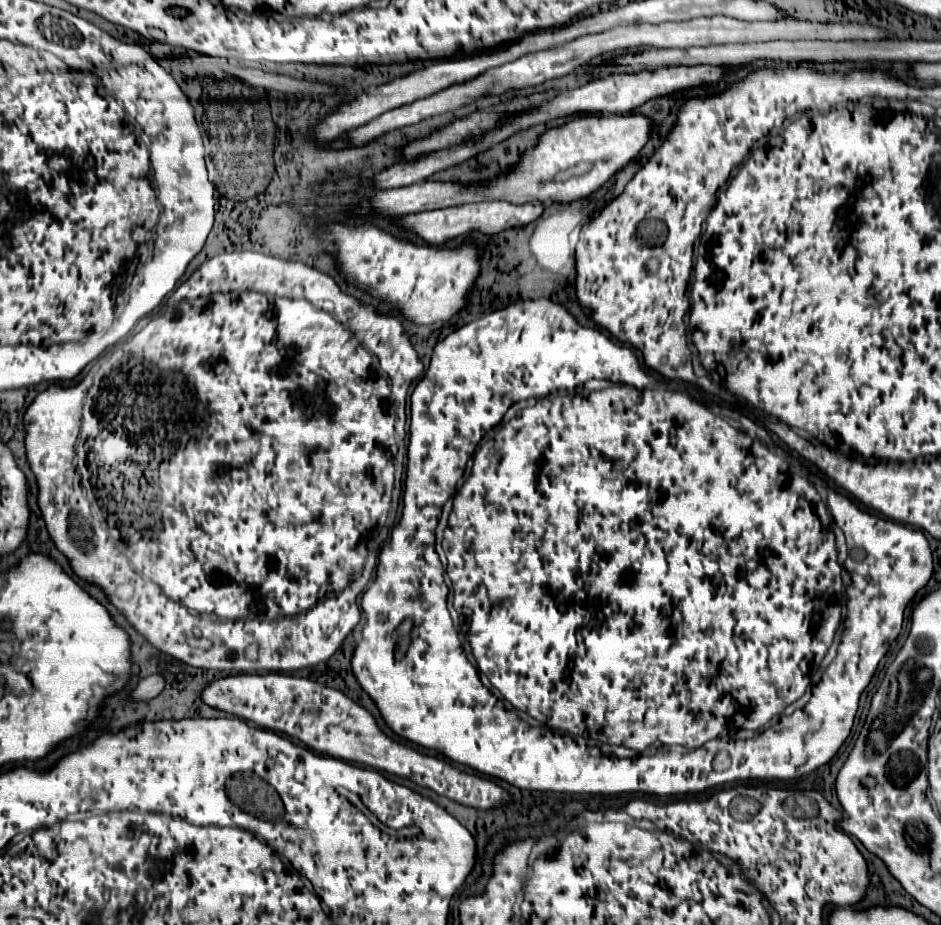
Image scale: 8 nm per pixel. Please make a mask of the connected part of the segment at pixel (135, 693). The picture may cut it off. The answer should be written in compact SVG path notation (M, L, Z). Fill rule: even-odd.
M154 674L154 676L148 676L144 680L138 682L138 686L130 692L130 700L132 702L146 702L146 700L152 700L156 698L164 688L164 678Z

